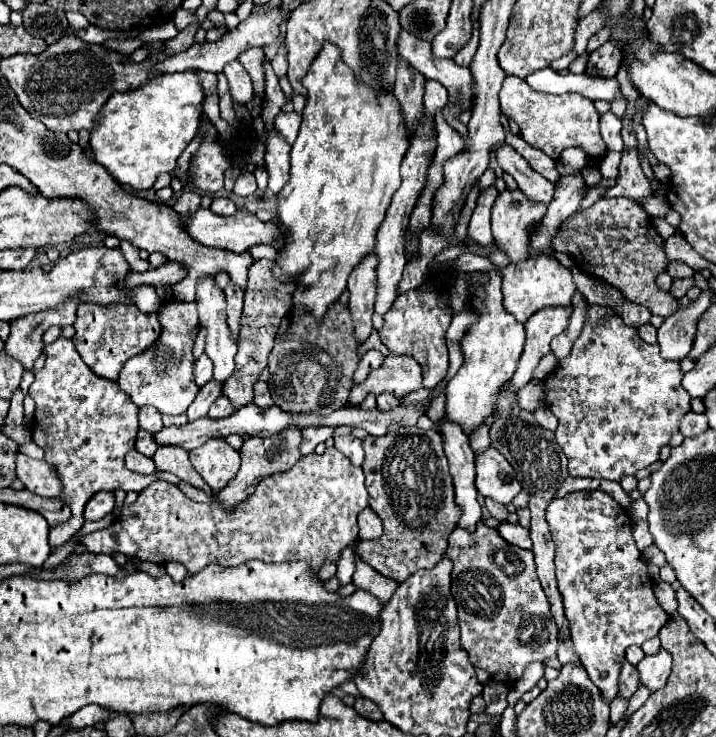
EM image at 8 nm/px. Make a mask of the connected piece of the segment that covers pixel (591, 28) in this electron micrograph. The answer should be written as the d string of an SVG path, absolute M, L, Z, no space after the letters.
M599 4L591 14L587 14L585 18L579 20L579 26L577 26L577 32L575 32L575 46L573 46L573 52L583 54L585 48L587 48L589 36L595 34L601 26L605 26L605 20L601 20L601 4Z

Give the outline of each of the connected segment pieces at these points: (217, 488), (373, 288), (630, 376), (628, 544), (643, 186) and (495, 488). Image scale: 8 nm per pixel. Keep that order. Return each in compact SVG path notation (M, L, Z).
M213 438L203 446L189 452L193 468L207 480L213 492L221 492L235 478L241 458L239 452L233 450L225 438Z
M371 252L353 268L349 276L349 308L355 322L355 338L367 340L371 334L371 316L373 316L373 300L377 294L377 254Z
M619 314L613 316L613 320L605 320L605 324L597 324L597 328L585 324L571 354L543 380L545 404L559 420L555 436L569 458L569 474L621 480L623 476L633 476L637 470L657 462L661 448L679 432L681 418L691 410L691 396L681 388L681 378L679 360L661 358L659 346L645 344L645 340L637 336L637 328L627 326Z
M581 490L557 498L547 508L547 524L557 544L555 566L557 584L565 604L565 616L569 620L571 640L575 652L585 666L593 684L601 690L607 704L617 696L617 676L625 662L625 650L631 644L643 644L647 638L659 634L661 626L669 620L669 614L657 604L653 596L653 580L647 574L647 564L641 560L641 552L635 546L631 534L631 518L623 506L619 506L611 494L603 490Z
M623 150L623 158L619 164L619 178L613 188L607 190L607 198L625 196L635 202L643 202L653 194L651 182L645 178L641 166L639 166L639 154L637 150Z
M487 448L477 454L477 480L475 486L481 496L493 498L501 504L511 504L511 500L519 494L521 486L515 478L513 466L497 452L495 448Z

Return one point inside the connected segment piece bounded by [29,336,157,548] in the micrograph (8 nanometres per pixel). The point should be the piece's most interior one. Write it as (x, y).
(86, 425)

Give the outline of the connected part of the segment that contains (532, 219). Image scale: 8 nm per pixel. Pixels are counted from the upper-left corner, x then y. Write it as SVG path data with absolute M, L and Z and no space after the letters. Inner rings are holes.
M521 190L499 192L491 208L493 238L497 240L499 248L507 252L511 262L527 260L529 226L539 222L545 212L545 204L529 200Z

